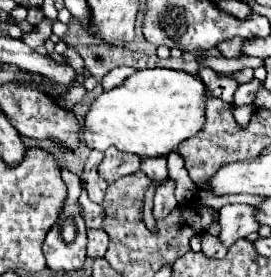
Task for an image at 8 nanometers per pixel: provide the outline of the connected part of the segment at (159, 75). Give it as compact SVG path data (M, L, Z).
M165 68L137 70L121 86L93 100L83 120L81 140L87 148L99 152L115 146L139 158L167 156L183 140L195 136L203 128L205 100L205 84L193 74Z

